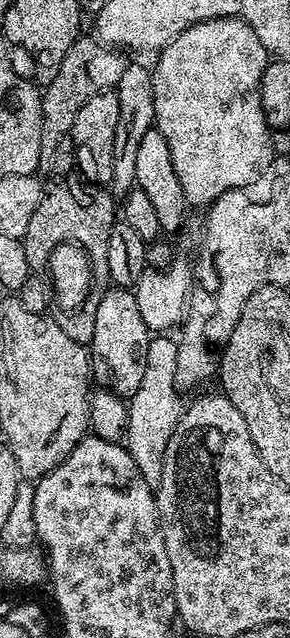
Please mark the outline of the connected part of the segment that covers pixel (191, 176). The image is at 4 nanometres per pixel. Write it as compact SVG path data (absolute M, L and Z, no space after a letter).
M211 18L186 28L186 32L182 32L171 44L159 51L157 58L160 59L157 60L156 66L151 67L154 112L156 113L155 129L160 130L162 136L166 136L166 142L170 144L170 158L174 160L174 172L178 172L178 180L182 183L182 192L186 196L189 207L207 208L218 200L218 196L222 196L234 188L254 184L254 180L258 180L258 176L262 172L266 172L266 168L270 168L270 164L274 160L271 148L272 130L262 112L262 100L260 99L262 72L268 67L270 55L262 44L262 40L258 40L258 36L254 36L254 28L250 28L250 24L246 24L241 18Z

